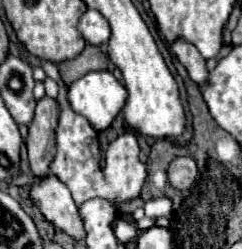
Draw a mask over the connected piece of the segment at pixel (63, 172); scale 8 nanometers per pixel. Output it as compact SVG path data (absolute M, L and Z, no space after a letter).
M43 60L41 68L45 70L45 74L49 78L53 78L55 82L59 82L59 126L57 126L57 154L51 162L51 174L57 176L63 184L69 186L73 200L77 206L81 206L83 202L91 200L91 198L105 198L111 202L113 208L119 208L123 202L129 202L133 198L139 196L141 186L145 182L145 164L139 160L139 144L137 138L131 132L121 134L115 142L109 144L109 162L111 162L111 172L113 176L109 178L107 170L101 168L101 158L99 158L99 140L97 140L97 132L91 128L89 120L75 114L67 102L67 86L63 84L59 70L53 62Z

